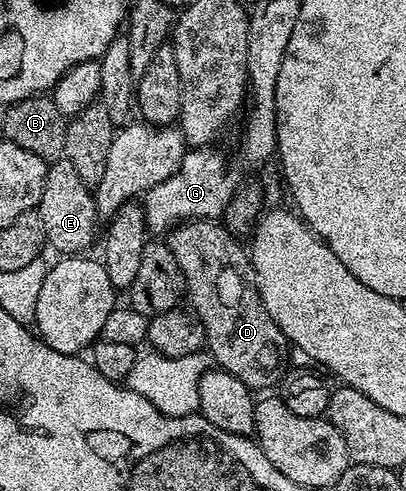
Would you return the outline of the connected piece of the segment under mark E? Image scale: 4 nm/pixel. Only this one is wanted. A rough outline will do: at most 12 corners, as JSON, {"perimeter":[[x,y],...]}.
{"perimeter":[[68,159],[49,166],[38,210],[47,246],[95,239],[95,194]]}

